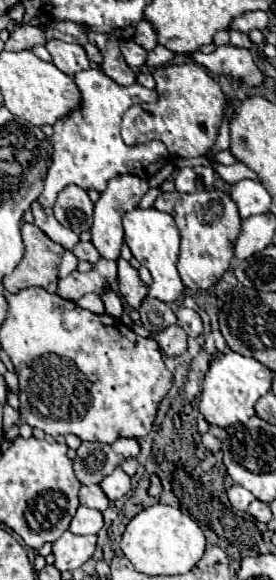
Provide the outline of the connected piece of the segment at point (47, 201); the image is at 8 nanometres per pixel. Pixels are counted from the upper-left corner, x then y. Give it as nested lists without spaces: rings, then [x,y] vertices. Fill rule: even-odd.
[[[98,69],[80,71],[74,77],[76,87],[82,93],[82,103],[78,109],[70,111],[66,117],[58,119],[52,135],[52,167],[48,169],[44,191],[38,197],[42,207],[52,207],[56,203],[58,193],[68,185],[78,185],[84,191],[102,193],[108,181],[116,175],[136,175],[142,179],[150,179],[162,165],[168,163],[170,153],[164,143],[144,143],[136,147],[124,145],[120,137],[120,119],[126,109],[138,103],[152,103],[158,99],[158,93],[152,89],[134,83],[130,87],[122,87],[110,77],[106,77]]]

